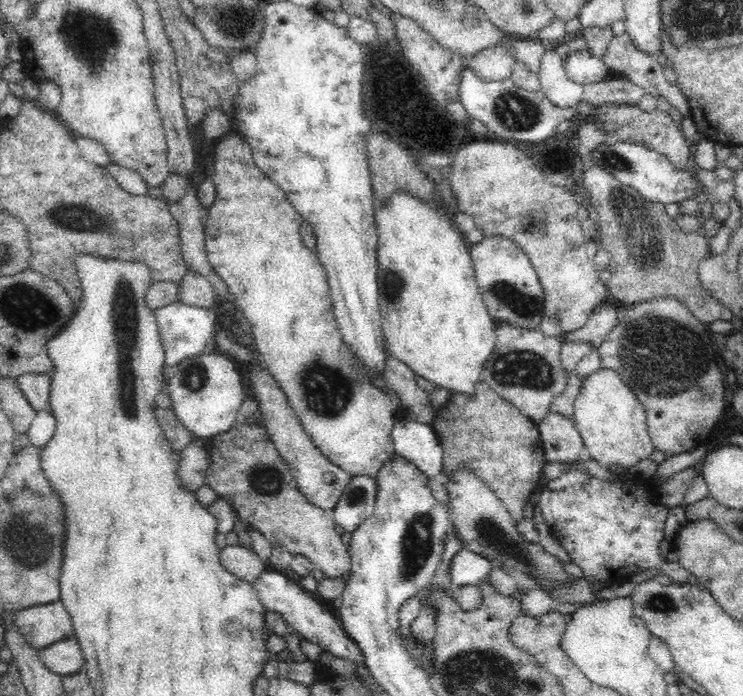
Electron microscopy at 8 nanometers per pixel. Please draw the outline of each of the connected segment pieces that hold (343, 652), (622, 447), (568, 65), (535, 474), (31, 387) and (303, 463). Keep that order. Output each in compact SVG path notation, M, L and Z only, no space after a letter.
M276 570L264 572L264 574L254 582L254 588L256 588L258 598L260 598L260 602L264 604L264 608L266 608L268 612L278 612L278 614L282 614L284 620L292 626L292 630L298 632L304 640L318 644L318 646L322 648L322 652L330 652L330 654L334 654L334 656L338 656L338 658L348 658L348 660L352 660L354 664L356 664L356 662L362 662L362 664L364 664L364 656L362 656L362 652L358 650L358 644L350 640L350 636L344 632L340 620L338 620L334 614L326 612L324 606L322 606L314 596L310 596L310 592L306 592L302 586L294 584L294 582L286 576L286 572L276 572Z
M602 370L590 376L574 402L574 426L586 444L586 460L598 462L606 470L632 468L640 460L650 460L656 452L648 432L646 406L624 384L622 376L614 370Z
M590 50L570 52L564 62L564 70L572 82L582 84L582 86L602 82L610 74L608 68L604 66L604 62L596 56L592 56Z
M486 382L476 384L476 394L472 398L452 394L450 404L438 410L432 426L444 448L442 474L456 472L462 466L472 468L472 472L494 490L512 518L520 522L524 518L524 506L536 500L542 488L542 468L548 462L538 426L498 396Z
M24 374L16 380L18 390L28 398L28 404L32 404L36 414L50 408L50 382L52 374Z
M258 370L252 372L252 384L254 384L254 392L256 392L256 400L260 402L260 424L264 424L268 428L268 434L272 436L272 442L276 444L276 448L280 450L280 454L284 456L288 468L292 470L292 476L296 480L296 488L298 492L312 504L324 508L324 510L334 510L336 504L342 498L344 488L348 486L348 482L352 480L350 474L342 472L342 468L338 468L336 464L332 464L312 442L312 438L306 436L296 412L290 408L288 396L280 390L280 384L268 374L268 370Z

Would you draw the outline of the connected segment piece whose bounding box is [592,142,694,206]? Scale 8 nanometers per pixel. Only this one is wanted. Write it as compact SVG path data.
M606 142L602 146L596 146L592 150L592 162L594 166L610 172L620 184L634 188L644 196L648 202L658 202L658 204L672 204L672 202L682 202L692 196L692 178L688 176L686 168L676 170L672 168L670 160L658 152L652 152L644 148L642 144L630 144L630 142Z

